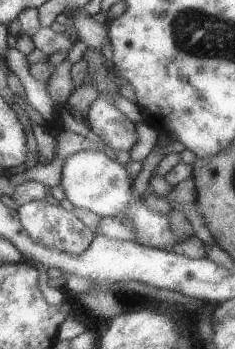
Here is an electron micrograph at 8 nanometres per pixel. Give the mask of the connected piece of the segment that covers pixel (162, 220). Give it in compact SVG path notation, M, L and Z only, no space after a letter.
M81 150L66 157L62 168L61 185L66 193L66 198L74 207L85 208L97 212L102 216L127 216L134 225L137 243L150 248L161 248L177 240L184 240L173 233L171 224L166 215L153 212L143 205L141 197L137 199L131 194L131 185L126 166L116 159L107 156L103 150Z

